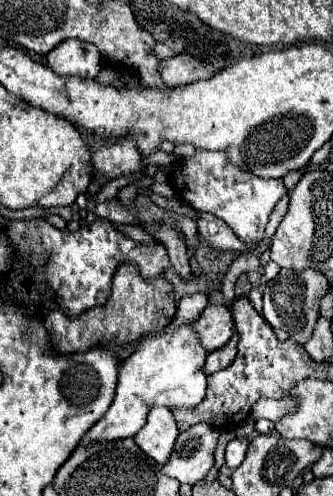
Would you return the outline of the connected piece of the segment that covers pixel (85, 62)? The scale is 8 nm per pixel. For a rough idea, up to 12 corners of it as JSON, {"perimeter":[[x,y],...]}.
{"perimeter":[[80,39],[62,41],[46,55],[62,77],[94,79],[100,51]]}

